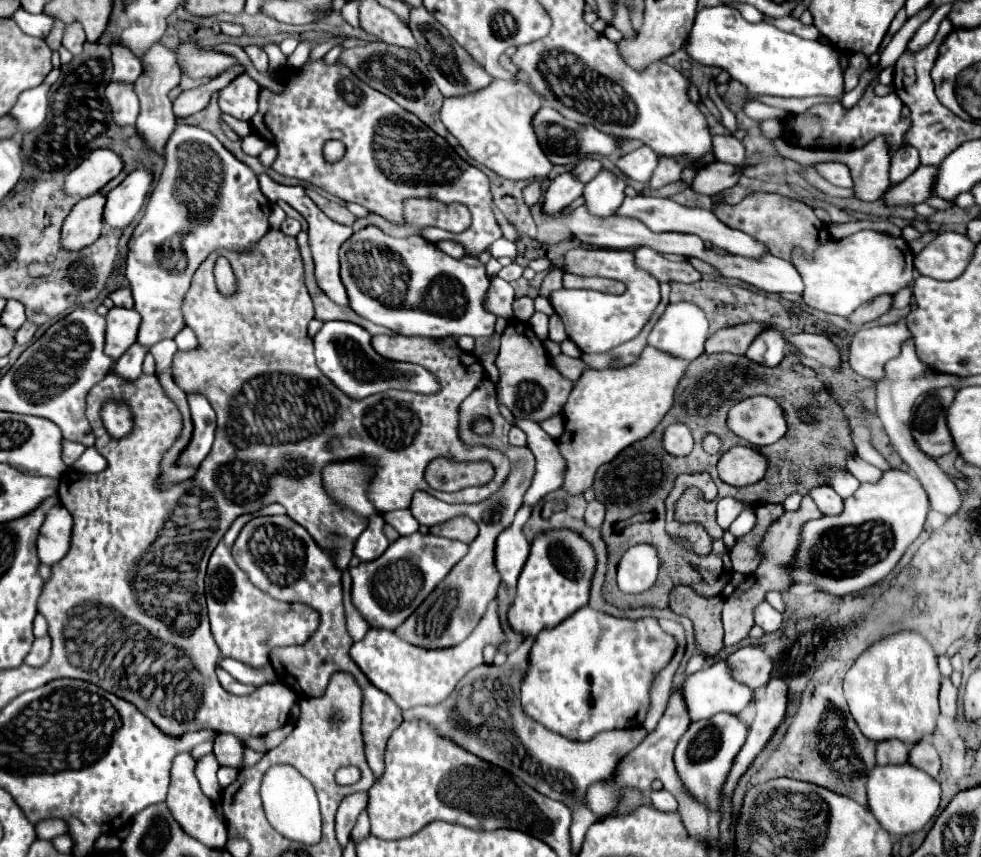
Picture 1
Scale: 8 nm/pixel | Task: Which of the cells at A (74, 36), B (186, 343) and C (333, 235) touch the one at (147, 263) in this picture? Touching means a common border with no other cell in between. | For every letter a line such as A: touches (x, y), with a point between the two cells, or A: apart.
A: apart
B: touches (178, 332)
C: touches (262, 192)

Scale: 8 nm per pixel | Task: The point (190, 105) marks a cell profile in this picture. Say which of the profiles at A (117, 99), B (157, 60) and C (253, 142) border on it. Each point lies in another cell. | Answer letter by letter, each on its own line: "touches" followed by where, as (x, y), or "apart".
A: apart
B: touches (173, 110)
C: apart

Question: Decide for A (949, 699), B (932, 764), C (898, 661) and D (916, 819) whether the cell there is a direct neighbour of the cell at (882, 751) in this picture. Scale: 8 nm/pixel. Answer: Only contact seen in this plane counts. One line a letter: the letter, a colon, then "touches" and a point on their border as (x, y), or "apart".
A: apart
B: touches (908, 755)
C: touches (894, 739)
D: touches (891, 764)

